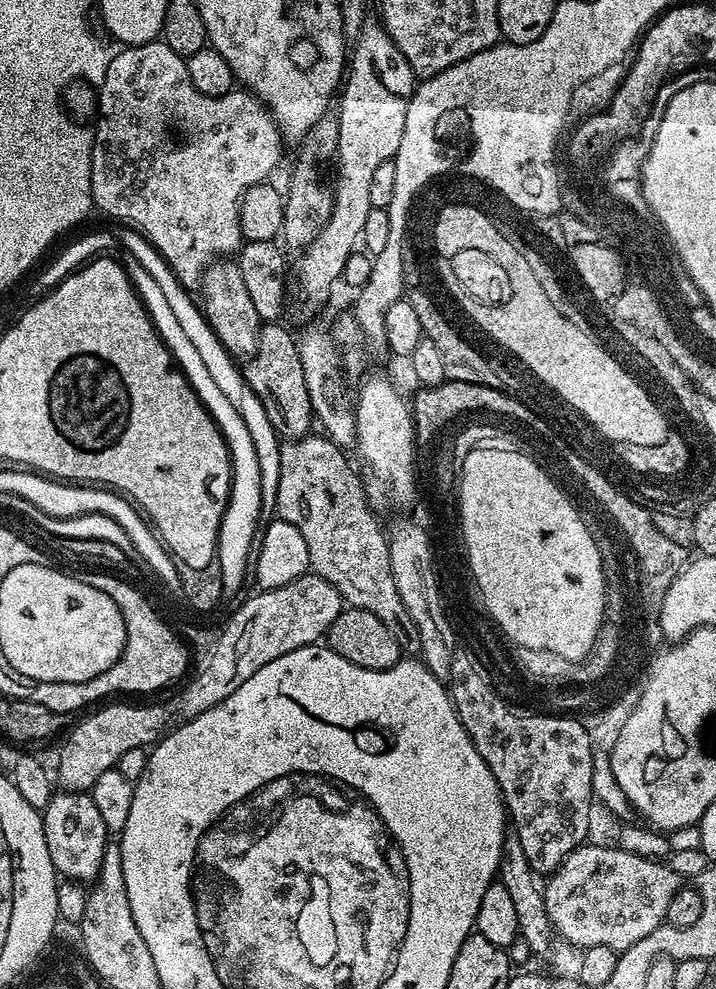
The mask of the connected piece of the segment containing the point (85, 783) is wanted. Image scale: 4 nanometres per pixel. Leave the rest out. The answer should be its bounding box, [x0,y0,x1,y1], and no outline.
[56,702,169,792]

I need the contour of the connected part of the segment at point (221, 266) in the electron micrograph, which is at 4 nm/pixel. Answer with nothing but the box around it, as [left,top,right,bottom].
[198,258,262,362]

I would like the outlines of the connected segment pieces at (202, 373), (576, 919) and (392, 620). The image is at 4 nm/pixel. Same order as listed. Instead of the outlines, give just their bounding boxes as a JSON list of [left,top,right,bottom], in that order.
[[122,255,262,598],[542,843,684,952],[277,434,419,653]]

